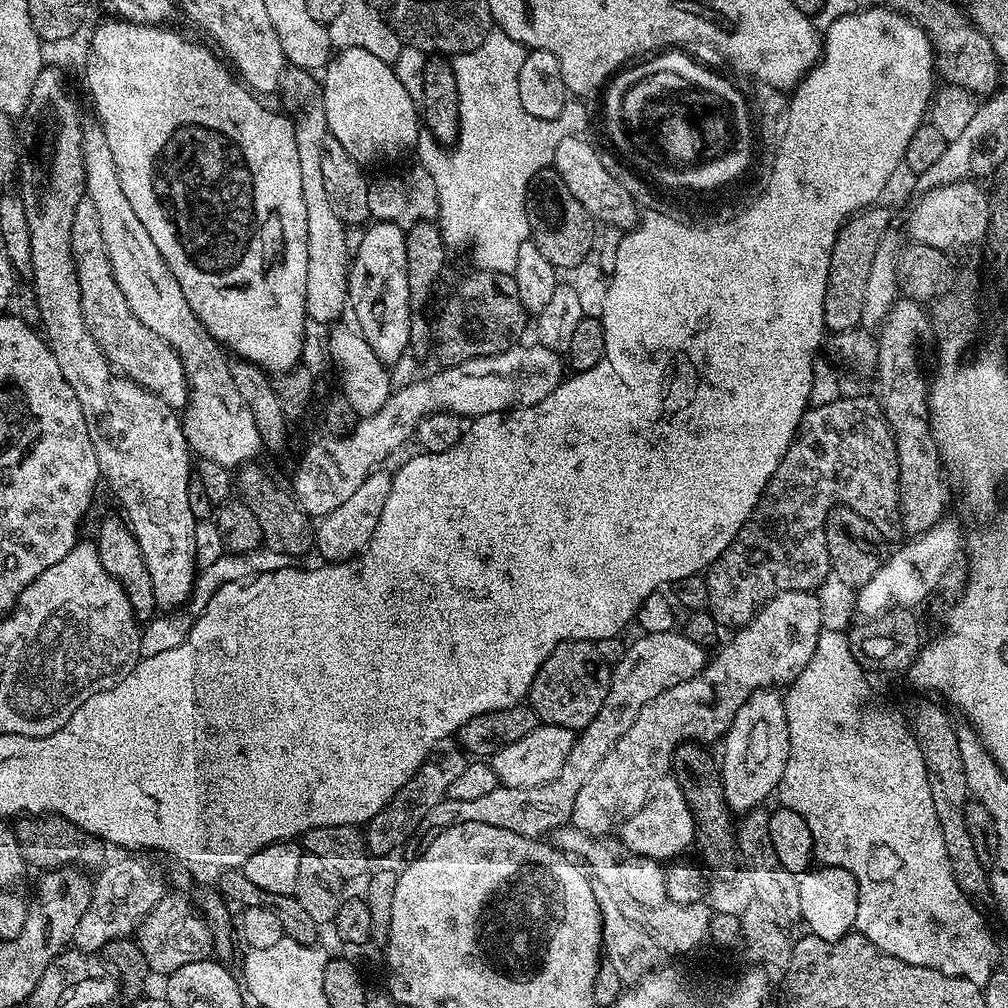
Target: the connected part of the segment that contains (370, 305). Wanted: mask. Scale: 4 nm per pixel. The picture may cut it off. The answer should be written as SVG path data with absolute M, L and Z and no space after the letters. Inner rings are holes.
M372 222L364 230L364 296L353 295L350 304L353 309L356 307L354 324L360 335L366 338L377 359L391 366L403 352L409 351L413 313L406 274L405 229L390 222Z

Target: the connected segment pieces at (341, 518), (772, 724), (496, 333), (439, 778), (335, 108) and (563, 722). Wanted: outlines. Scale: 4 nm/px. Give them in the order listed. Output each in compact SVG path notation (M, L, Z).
M387 471L371 472L366 482L362 482L362 486L354 490L352 497L346 498L346 502L342 502L338 510L330 510L330 514L326 514L315 525L314 548L317 553L320 551L321 561L352 560L368 547L370 538L378 526L378 518L382 518L382 506L386 506L386 498L390 498L391 485L392 478Z
M776 690L756 692L734 714L734 722L722 737L724 757L719 757L724 801L736 814L747 814L759 808L768 795L780 787L782 770L790 758L790 730L781 693Z
M472 270L445 302L444 313L440 321L435 321L434 332L437 337L445 336L450 343L456 344L457 357L492 356L501 351L502 346L517 343L516 336L524 332L524 320L526 313L511 274Z
M455 751L444 755L436 762L425 761L387 806L368 822L364 832L365 847L373 857L388 854L398 846L403 847L416 832L426 814L447 797L451 783L462 774L468 763L467 757L461 751Z
M358 47L339 49L323 69L320 80L321 104L326 114L329 135L338 139L342 148L361 166L394 158L415 149L422 134L418 106L398 80L391 65Z
M563 640L542 662L526 700L543 723L579 730L594 722L612 681L612 668L596 648L599 647L587 640Z

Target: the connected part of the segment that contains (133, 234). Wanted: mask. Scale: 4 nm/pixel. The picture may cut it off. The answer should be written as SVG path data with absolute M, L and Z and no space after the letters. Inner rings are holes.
M85 127L83 133L84 190L87 200L94 202L94 214L97 215L98 230L102 232L102 246L112 267L114 282L118 284L118 290L122 290L122 298L126 298L126 306L130 306L134 318L138 318L138 322L142 322L146 330L154 330L154 334L158 334L162 342L169 344L182 362L182 370L188 383L188 401L182 409L182 423L189 449L201 460L209 459L229 470L239 469L257 459L256 451L261 451L262 445L258 426L254 426L254 414L250 414L250 406L242 402L238 389L234 387L234 378L230 378L229 357L225 349L220 347L220 343L206 330L206 326L202 326L194 310L190 310L186 294L182 294L182 286L178 286L174 274L170 274L162 254L158 254L158 246L150 242L146 226L142 226L138 214L130 210L130 202L126 199L126 194L122 194L122 182L118 182L114 154L110 154L110 146L106 146L103 128Z

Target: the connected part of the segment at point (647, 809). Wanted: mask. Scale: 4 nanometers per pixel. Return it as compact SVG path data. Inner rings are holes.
M664 776L658 787L649 795L644 804L630 819L624 821L618 829L618 837L628 847L627 851L634 856L645 856L651 860L672 862L689 847L693 847L696 838L696 819L686 806L686 798L678 786L676 777Z

